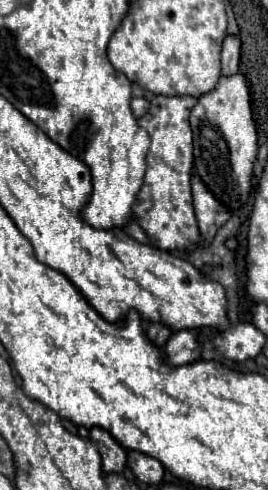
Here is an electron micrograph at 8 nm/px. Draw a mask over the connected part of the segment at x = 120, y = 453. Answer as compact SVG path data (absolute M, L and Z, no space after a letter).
M91 428L91 442L99 448L101 468L105 474L123 474L127 462L127 450L113 440L113 436L103 428Z

